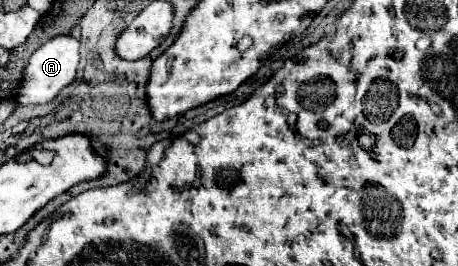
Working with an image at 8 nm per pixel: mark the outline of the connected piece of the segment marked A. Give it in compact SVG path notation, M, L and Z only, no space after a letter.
M56 35L50 41L46 41L44 45L40 45L32 53L32 57L24 69L24 79L18 87L16 101L20 105L50 103L66 85L70 85L74 81L76 67L78 67L78 47L80 47L80 41L74 39L72 35Z

